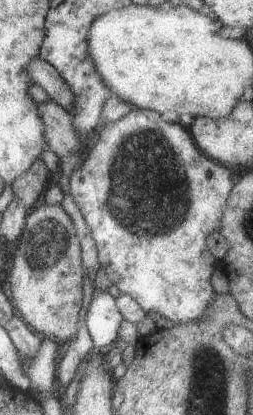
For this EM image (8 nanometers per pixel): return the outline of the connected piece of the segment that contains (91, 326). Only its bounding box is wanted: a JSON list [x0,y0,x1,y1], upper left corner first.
[85,292,123,348]

